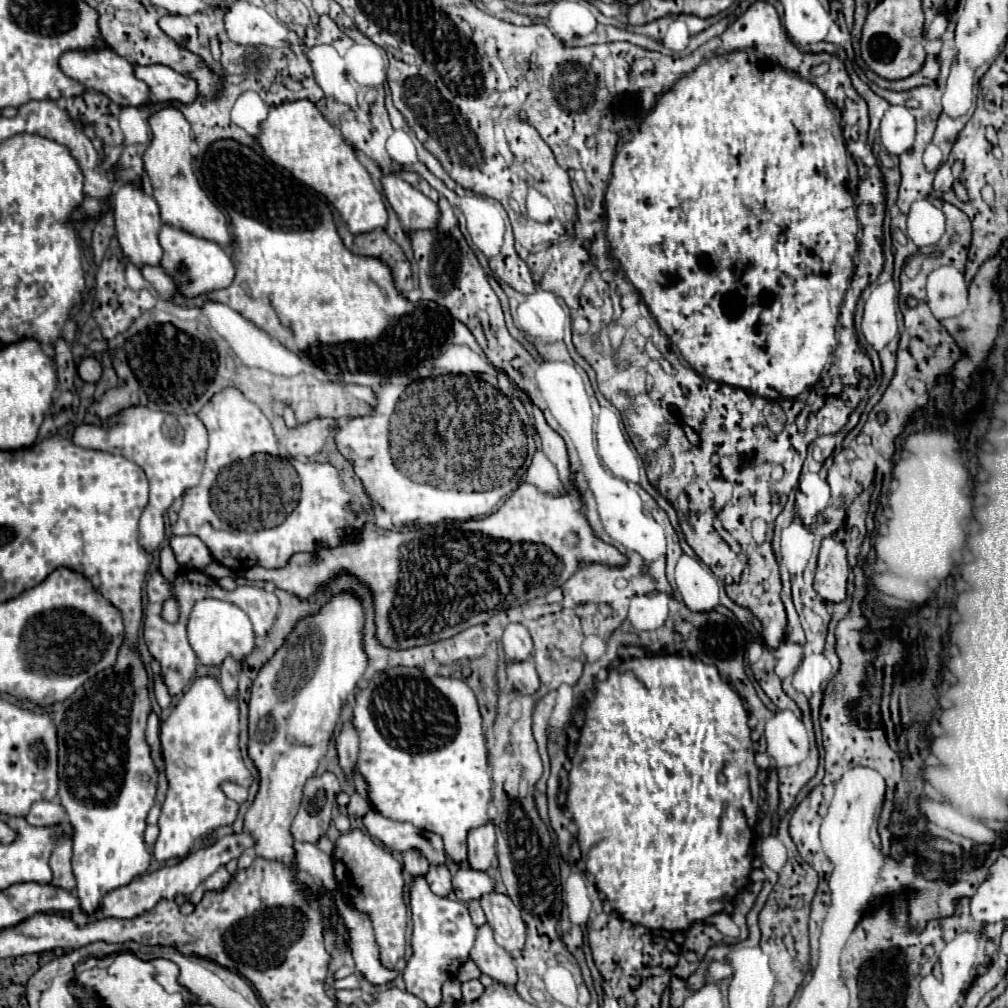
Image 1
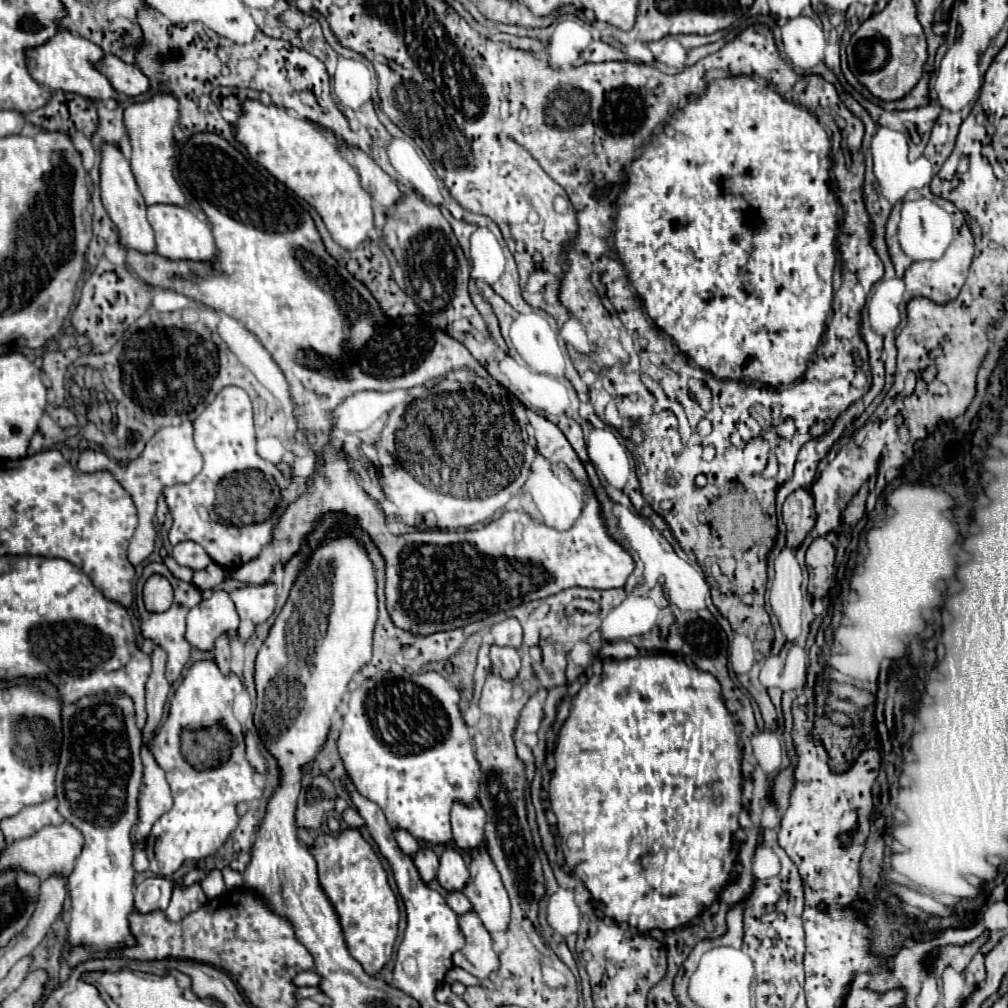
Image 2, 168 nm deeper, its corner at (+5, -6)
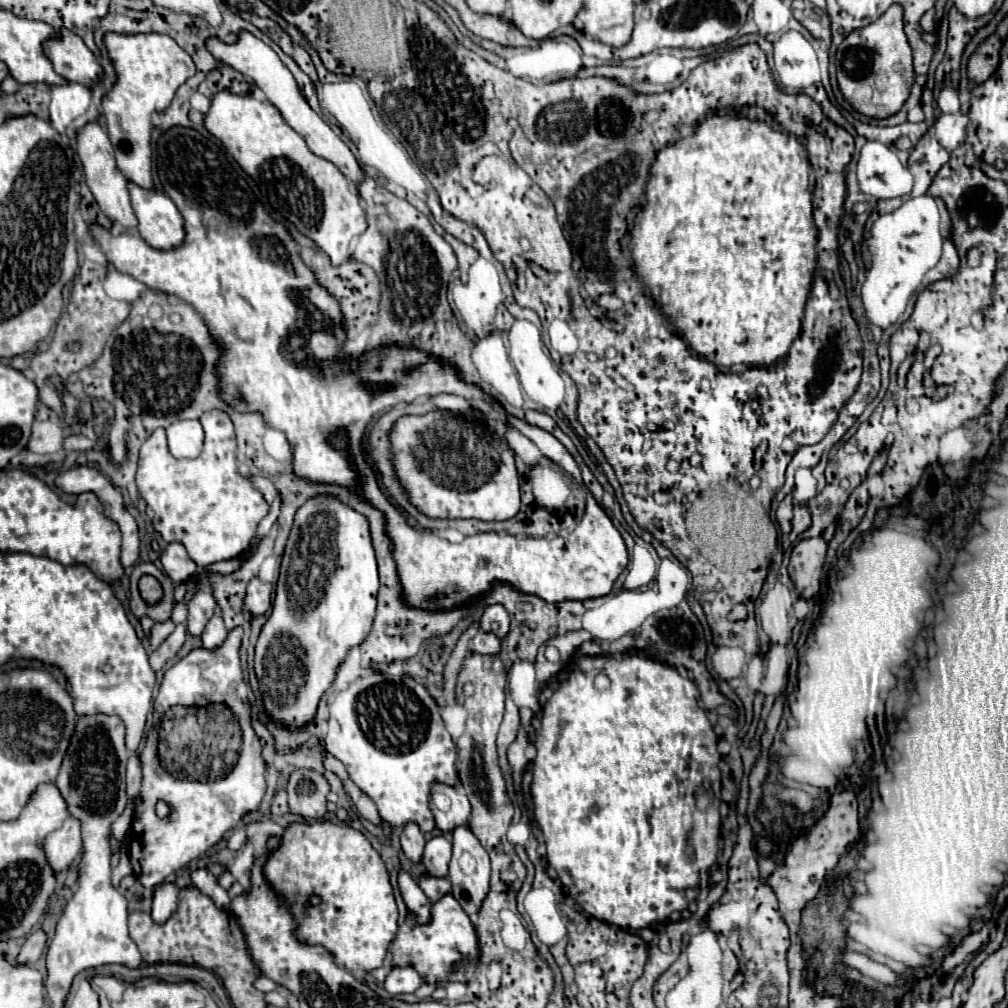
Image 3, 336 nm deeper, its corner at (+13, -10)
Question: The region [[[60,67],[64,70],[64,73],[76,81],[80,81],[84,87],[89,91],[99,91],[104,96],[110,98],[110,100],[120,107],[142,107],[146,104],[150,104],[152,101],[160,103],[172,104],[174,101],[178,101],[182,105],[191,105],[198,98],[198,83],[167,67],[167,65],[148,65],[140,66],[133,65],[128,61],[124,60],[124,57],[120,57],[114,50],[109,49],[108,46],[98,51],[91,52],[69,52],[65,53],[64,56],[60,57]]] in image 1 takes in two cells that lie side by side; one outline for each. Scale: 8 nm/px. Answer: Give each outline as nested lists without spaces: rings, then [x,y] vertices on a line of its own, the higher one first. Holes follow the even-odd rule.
[[[108,46],[98,51],[65,53],[59,62],[68,77],[80,81],[89,91],[99,91],[120,107],[142,107],[152,102],[150,87],[136,77],[134,66]]]
[[[133,65],[136,77],[150,87],[152,101],[191,105],[198,98],[198,83],[167,65]]]

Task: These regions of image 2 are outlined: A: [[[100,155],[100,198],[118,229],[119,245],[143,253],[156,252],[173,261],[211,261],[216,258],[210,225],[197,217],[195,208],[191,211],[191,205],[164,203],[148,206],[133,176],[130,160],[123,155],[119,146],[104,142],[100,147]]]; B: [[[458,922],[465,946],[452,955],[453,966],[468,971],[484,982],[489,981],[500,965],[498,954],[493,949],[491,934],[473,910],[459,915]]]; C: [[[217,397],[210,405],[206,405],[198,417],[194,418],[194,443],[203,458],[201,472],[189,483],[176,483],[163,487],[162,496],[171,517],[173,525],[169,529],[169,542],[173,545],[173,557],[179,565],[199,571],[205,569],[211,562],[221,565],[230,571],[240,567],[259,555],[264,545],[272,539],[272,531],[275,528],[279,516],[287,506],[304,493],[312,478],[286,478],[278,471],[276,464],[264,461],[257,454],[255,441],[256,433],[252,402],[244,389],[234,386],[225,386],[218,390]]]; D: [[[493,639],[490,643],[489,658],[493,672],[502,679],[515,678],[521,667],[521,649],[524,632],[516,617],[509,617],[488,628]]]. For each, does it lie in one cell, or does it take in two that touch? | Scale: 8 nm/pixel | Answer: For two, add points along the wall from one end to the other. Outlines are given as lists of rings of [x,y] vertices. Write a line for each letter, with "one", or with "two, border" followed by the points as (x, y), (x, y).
A: two, border (147, 205), (145, 215), (152, 228), (155, 251)
B: one
C: two, border (174, 546), (182, 540), (193, 540), (212, 561)
D: two, border (491, 642), (501, 646), (513, 646), (520, 649)

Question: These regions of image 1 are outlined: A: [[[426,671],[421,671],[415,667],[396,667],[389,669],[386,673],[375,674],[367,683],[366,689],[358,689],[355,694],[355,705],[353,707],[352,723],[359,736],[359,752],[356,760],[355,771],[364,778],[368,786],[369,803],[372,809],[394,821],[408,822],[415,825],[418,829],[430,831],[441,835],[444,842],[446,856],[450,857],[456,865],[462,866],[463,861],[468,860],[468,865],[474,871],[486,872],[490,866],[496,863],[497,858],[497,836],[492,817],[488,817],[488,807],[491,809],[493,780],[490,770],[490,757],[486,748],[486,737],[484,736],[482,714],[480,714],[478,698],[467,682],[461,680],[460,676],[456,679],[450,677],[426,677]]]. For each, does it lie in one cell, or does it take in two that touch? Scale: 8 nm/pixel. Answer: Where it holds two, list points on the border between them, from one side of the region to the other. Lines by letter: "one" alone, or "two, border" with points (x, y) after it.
A: two, border (491, 821), (473, 828), (467, 834), (467, 858)

